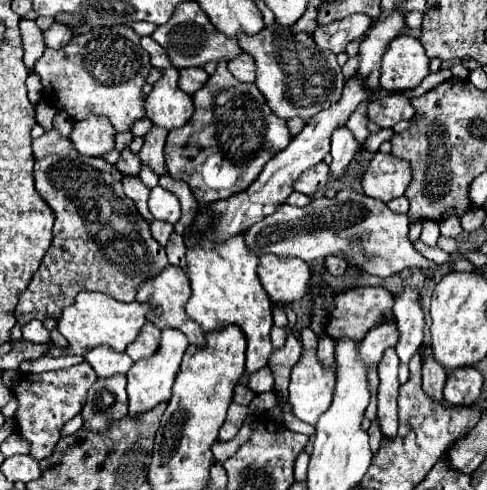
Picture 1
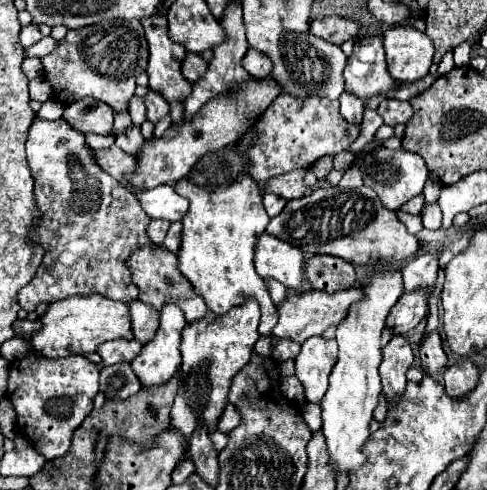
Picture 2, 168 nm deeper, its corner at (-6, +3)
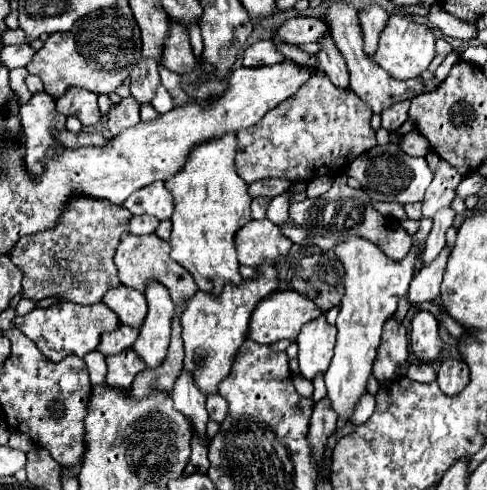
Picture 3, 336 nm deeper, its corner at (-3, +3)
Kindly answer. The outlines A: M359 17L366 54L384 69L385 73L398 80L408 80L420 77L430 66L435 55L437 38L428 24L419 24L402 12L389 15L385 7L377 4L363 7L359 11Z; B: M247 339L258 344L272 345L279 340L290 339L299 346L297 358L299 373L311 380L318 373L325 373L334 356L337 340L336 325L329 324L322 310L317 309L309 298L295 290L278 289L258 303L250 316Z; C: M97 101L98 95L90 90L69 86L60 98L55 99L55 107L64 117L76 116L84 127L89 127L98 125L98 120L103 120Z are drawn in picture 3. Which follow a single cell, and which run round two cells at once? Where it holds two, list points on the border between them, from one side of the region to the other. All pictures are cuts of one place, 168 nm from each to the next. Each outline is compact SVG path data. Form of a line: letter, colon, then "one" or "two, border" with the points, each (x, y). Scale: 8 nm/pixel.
A: two, border (389, 15), (379, 33), (372, 59)
B: two, border (323, 314), (309, 321), (296, 334), (295, 340)
C: one

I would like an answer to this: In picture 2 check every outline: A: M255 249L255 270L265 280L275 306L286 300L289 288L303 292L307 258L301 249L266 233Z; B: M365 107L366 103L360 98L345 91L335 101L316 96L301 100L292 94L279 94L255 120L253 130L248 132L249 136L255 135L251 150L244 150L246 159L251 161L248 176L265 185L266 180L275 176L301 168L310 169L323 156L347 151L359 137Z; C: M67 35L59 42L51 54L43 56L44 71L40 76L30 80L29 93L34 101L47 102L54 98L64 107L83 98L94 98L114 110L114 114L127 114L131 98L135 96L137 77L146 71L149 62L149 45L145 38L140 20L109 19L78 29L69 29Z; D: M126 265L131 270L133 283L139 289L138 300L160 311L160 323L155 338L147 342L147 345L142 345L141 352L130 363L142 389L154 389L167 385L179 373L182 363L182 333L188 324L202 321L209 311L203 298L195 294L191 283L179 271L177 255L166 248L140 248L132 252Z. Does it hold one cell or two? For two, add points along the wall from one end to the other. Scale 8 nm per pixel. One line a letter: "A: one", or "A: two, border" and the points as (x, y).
A: two, border (264, 279), (272, 277), (287, 289)
B: two, border (338, 100), (340, 116), (349, 126), (359, 128)
C: two, border (42, 72), (44, 78), (51, 86), (53, 97)
D: two, border (159, 310), (167, 304), (174, 304), (183, 313), (183, 317), (188, 323)

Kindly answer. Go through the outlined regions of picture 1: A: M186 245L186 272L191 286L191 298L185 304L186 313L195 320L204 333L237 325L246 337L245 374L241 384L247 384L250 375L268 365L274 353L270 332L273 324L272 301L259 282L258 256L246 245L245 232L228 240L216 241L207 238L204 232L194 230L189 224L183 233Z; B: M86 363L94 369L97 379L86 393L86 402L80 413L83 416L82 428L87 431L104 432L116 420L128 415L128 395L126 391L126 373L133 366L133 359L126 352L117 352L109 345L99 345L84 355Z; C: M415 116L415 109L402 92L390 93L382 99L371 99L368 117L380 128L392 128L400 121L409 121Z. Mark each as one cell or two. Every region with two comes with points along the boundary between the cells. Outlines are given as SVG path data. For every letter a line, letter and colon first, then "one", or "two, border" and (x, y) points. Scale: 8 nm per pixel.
A: one
B: two, border (125, 376), (117, 373), (98, 378)
C: one

